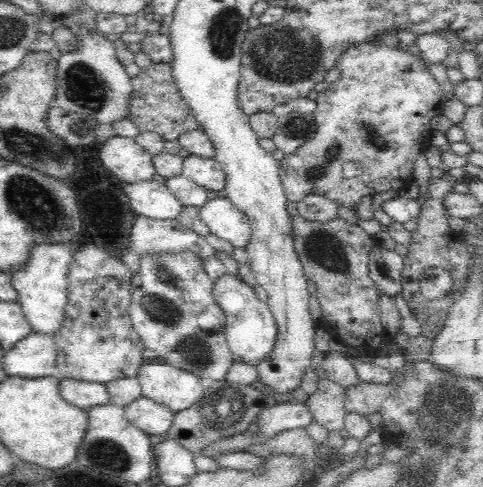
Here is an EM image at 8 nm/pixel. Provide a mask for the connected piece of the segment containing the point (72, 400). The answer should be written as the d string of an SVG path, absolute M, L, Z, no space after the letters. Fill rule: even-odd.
M59 376L59 395L70 404L87 409L111 402L106 385Z

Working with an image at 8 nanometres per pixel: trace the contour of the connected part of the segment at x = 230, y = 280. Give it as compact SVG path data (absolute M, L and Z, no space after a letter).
M224 273L214 279L212 297L226 315L225 336L236 359L254 365L264 360L274 348L277 339L277 323L268 303L258 298L255 289L244 283L239 275Z

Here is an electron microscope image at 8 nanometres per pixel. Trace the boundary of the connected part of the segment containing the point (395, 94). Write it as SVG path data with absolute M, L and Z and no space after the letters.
M376 40L358 43L348 47L347 50L339 56L335 66L341 70L340 79L330 83L328 88L323 92L319 92L318 97L315 99L317 107L313 112L313 117L316 121L317 129L314 136L309 138L308 141L301 147L298 147L292 154L285 154L284 158L279 160L279 175L286 199L289 202L298 203L308 196L308 194L318 194L332 200L335 204L338 204L338 206L343 205L356 213L358 204L360 204L363 197L371 196L373 198L375 194L389 190L400 192L412 184L414 161L418 158L418 154L424 152L424 150L430 146L430 132L433 130L430 122L432 122L432 118L438 116L438 114L445 113L443 104L444 95L442 95L442 85L432 76L432 73L429 71L429 68L424 65L422 59L418 59L405 48L401 49L397 46L387 46Z

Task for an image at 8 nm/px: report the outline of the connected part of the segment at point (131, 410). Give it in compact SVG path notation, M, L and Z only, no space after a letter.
M144 395L125 406L125 417L130 424L149 435L166 435L174 413L166 406L154 402Z

